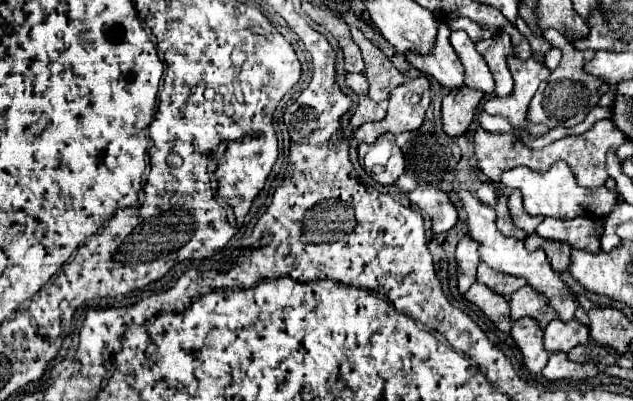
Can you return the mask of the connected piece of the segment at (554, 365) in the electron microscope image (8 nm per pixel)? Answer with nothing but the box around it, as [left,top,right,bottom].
[543,352,597,380]

